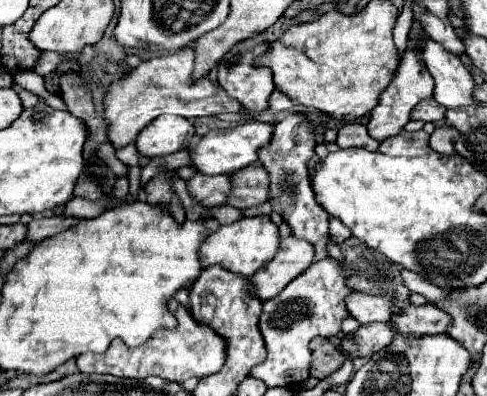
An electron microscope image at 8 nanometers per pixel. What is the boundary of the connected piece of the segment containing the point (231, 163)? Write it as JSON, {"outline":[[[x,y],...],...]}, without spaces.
{"outline":[[[246,121],[236,127],[228,129],[212,129],[196,145],[192,145],[190,151],[190,165],[204,175],[220,175],[220,173],[234,173],[242,167],[248,167],[252,163],[258,163],[258,151],[260,147],[270,143],[272,137],[272,123],[260,123],[260,121]]]}

